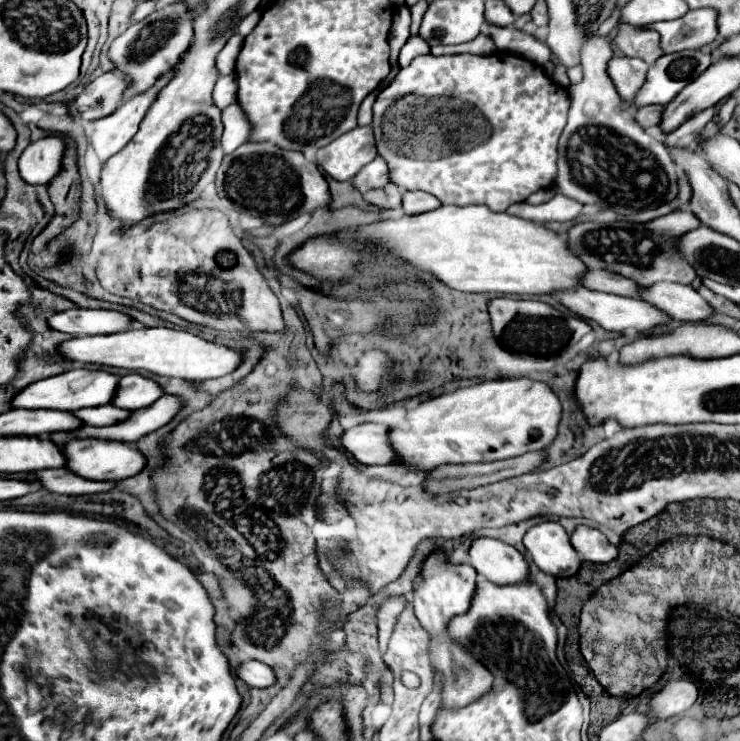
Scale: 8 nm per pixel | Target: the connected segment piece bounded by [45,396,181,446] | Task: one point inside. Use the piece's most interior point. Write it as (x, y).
(144, 421)

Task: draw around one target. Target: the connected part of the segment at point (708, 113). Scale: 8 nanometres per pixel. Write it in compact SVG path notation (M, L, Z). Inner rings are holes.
M707 108L707 110L693 114L687 122L683 122L679 128L675 128L673 132L667 134L665 144L667 146L681 146L681 148L691 146L695 142L695 138L699 136L699 132L705 128L707 122L713 120L715 114L717 114L717 108Z

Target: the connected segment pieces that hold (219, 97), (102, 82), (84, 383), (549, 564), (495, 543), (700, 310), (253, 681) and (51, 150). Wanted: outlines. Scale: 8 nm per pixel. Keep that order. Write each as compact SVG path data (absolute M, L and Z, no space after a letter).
M221 76L213 90L213 104L219 110L225 110L227 106L237 102L237 82L233 76Z
M107 72L85 86L85 90L69 102L69 114L79 114L83 120L99 120L115 112L127 90L127 78L119 72Z
M71 370L71 372L63 372L59 376L51 376L51 378L33 382L23 392L15 394L15 398L11 400L11 406L25 408L25 410L63 410L63 412L103 406L103 404L111 402L111 394L115 396L117 382L119 382L119 376L109 374L105 370Z
M545 520L535 524L525 534L523 542L535 564L555 578L573 576L581 566L581 560L569 542L569 534L559 522Z
M477 538L469 548L471 566L495 584L519 584L529 578L525 556L495 538Z
M657 282L655 286L647 286L639 290L639 300L649 302L659 308L667 316L685 322L699 322L711 316L715 310L693 290L691 286L673 284L673 282Z
M243 662L237 668L237 676L253 688L267 688L275 682L275 672L263 662Z
M47 136L31 142L19 158L19 176L27 184L47 184L61 168L65 142L59 136Z

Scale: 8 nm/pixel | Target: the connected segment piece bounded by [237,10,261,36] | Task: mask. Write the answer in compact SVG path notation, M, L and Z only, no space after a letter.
M253 10L251 14L247 14L243 20L241 20L241 24L239 24L239 28L237 28L237 32L241 34L241 36L247 36L255 26L257 26L257 22L261 20L261 12L259 10Z

